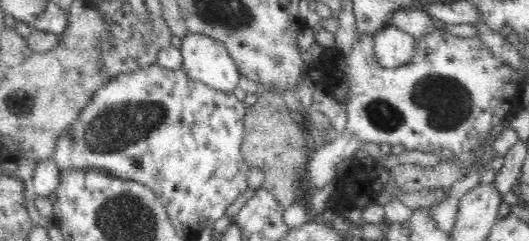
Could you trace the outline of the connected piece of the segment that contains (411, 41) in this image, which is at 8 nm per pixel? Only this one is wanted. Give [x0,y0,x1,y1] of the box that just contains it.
[374,25,417,67]

